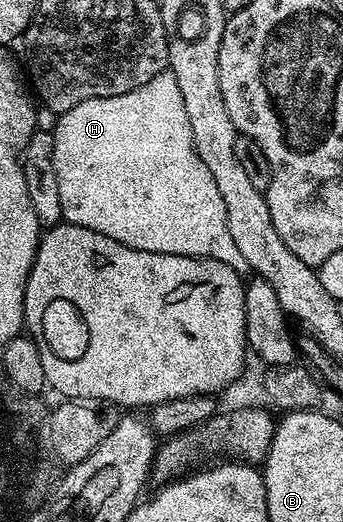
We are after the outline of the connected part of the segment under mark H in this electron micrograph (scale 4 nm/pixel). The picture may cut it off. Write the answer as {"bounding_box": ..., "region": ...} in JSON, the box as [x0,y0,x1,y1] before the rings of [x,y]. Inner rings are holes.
{"bounding_box":[51,70,250,278],"region":[[[170,70],[159,72],[157,76],[150,78],[150,82],[138,86],[138,90],[78,102],[78,106],[59,113],[57,126],[51,134],[54,174],[58,178],[58,194],[62,197],[62,214],[67,223],[82,226],[86,230],[94,230],[98,234],[106,234],[106,238],[114,238],[114,242],[122,242],[122,246],[130,246],[134,250],[161,252],[175,256],[199,256],[230,266],[230,270],[234,270],[242,278],[249,275],[250,269],[246,258],[238,254],[238,246],[234,246],[234,238],[230,238],[230,226],[226,226],[226,202],[222,202],[222,194],[218,194],[218,186],[214,186],[214,177],[210,174],[210,170],[206,170],[202,158],[198,158],[198,154],[192,148],[192,135],[190,134],[190,122],[186,118],[186,105],[182,103],[178,82],[174,82],[174,74]]]}

